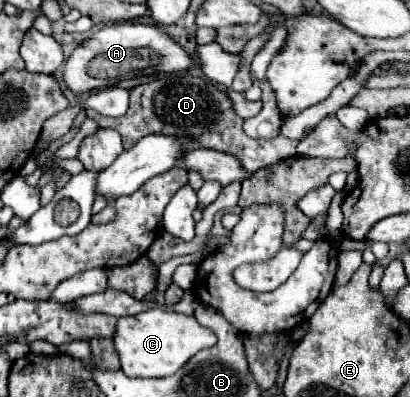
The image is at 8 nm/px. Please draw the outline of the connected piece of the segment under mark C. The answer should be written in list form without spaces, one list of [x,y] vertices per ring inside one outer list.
[[[150,309],[134,317],[120,317],[112,339],[120,359],[120,367],[128,377],[174,375],[194,353],[216,343],[216,335],[210,329],[202,327],[194,317],[162,309]]]

